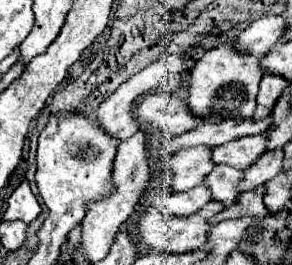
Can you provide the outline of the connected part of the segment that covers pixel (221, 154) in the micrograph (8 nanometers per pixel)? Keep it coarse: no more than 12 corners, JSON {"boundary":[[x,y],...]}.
{"boundary":[[265,135],[233,139],[211,153],[213,165],[243,171],[265,153]]}

